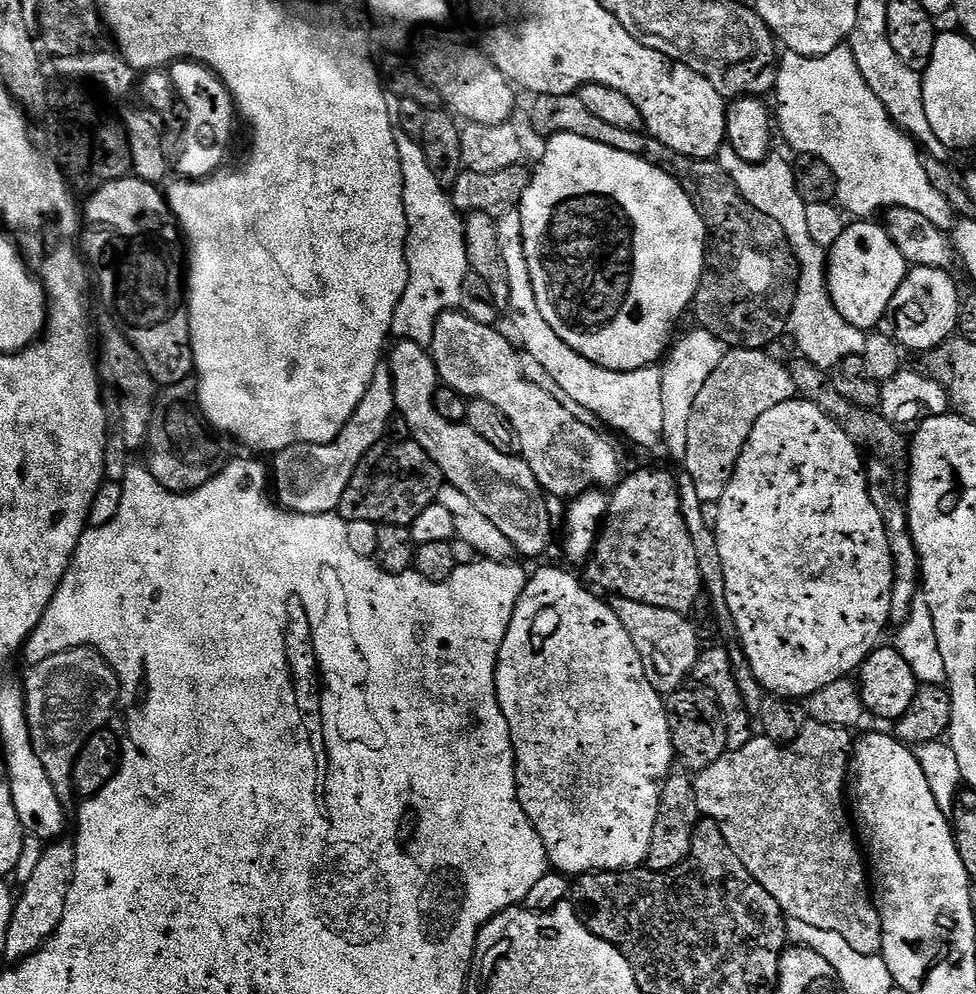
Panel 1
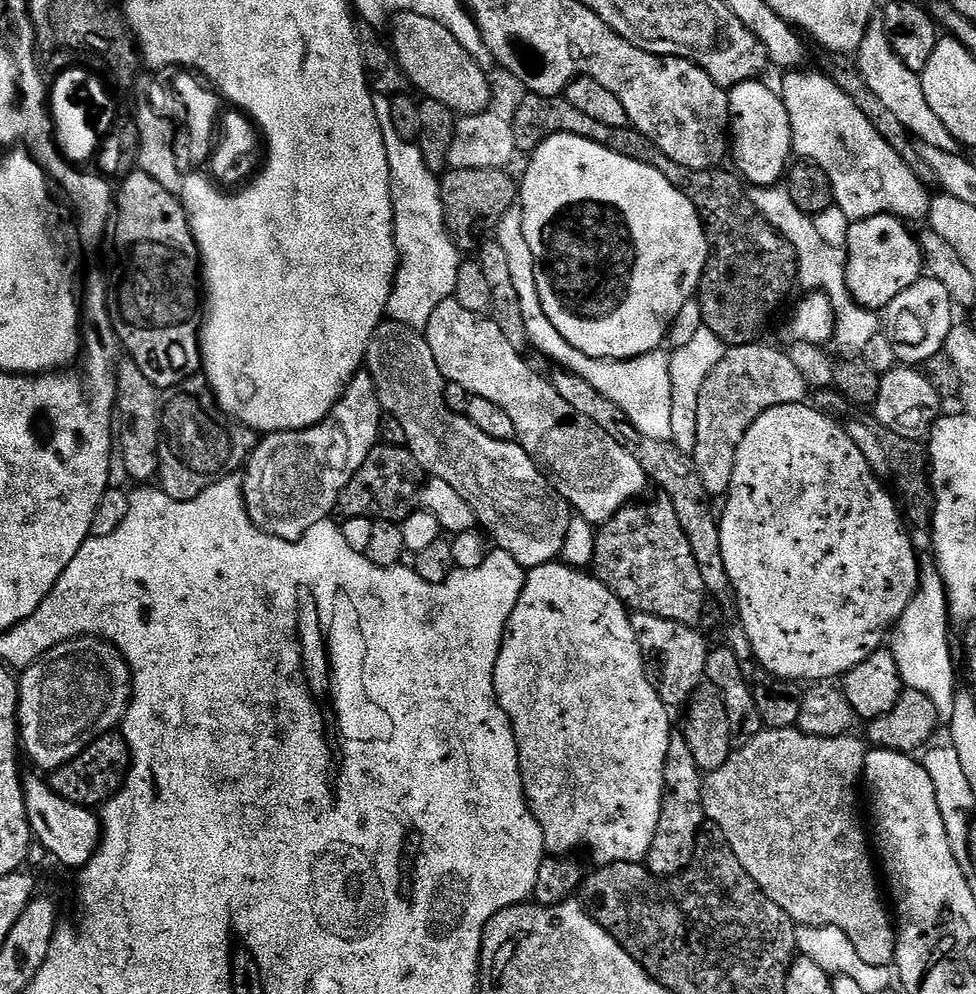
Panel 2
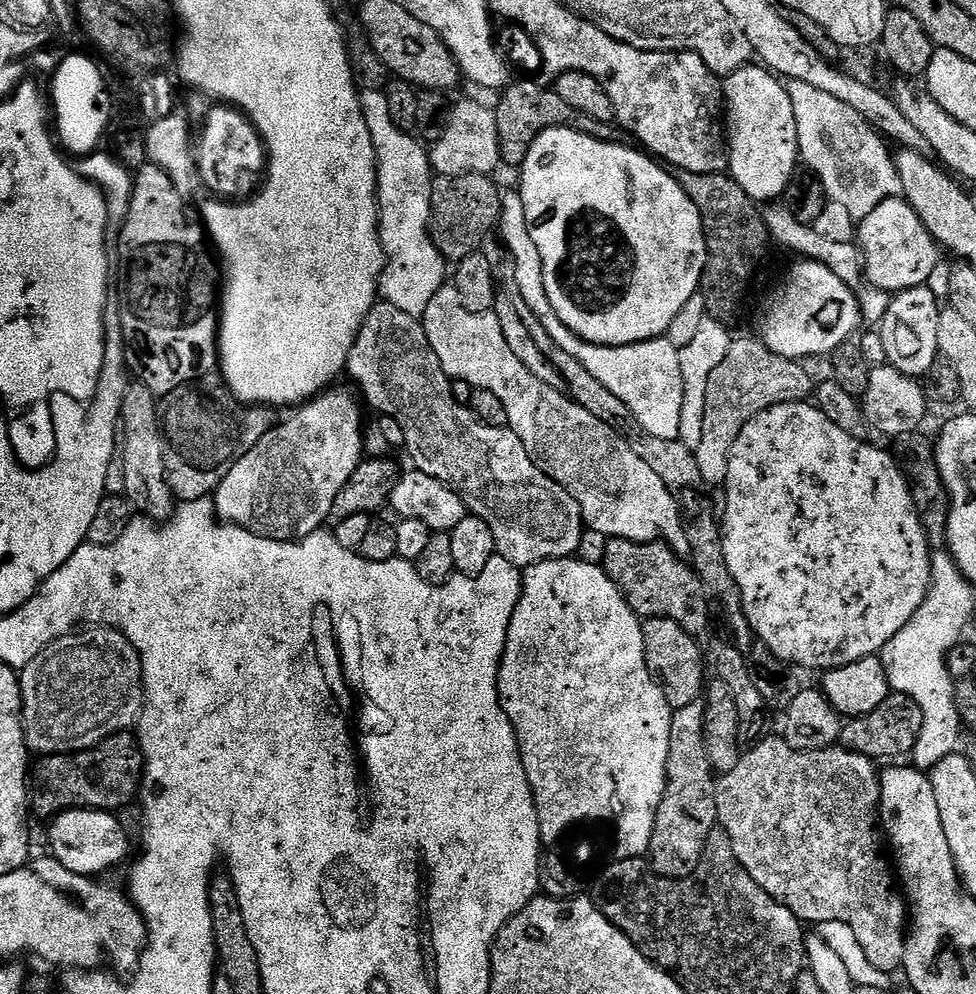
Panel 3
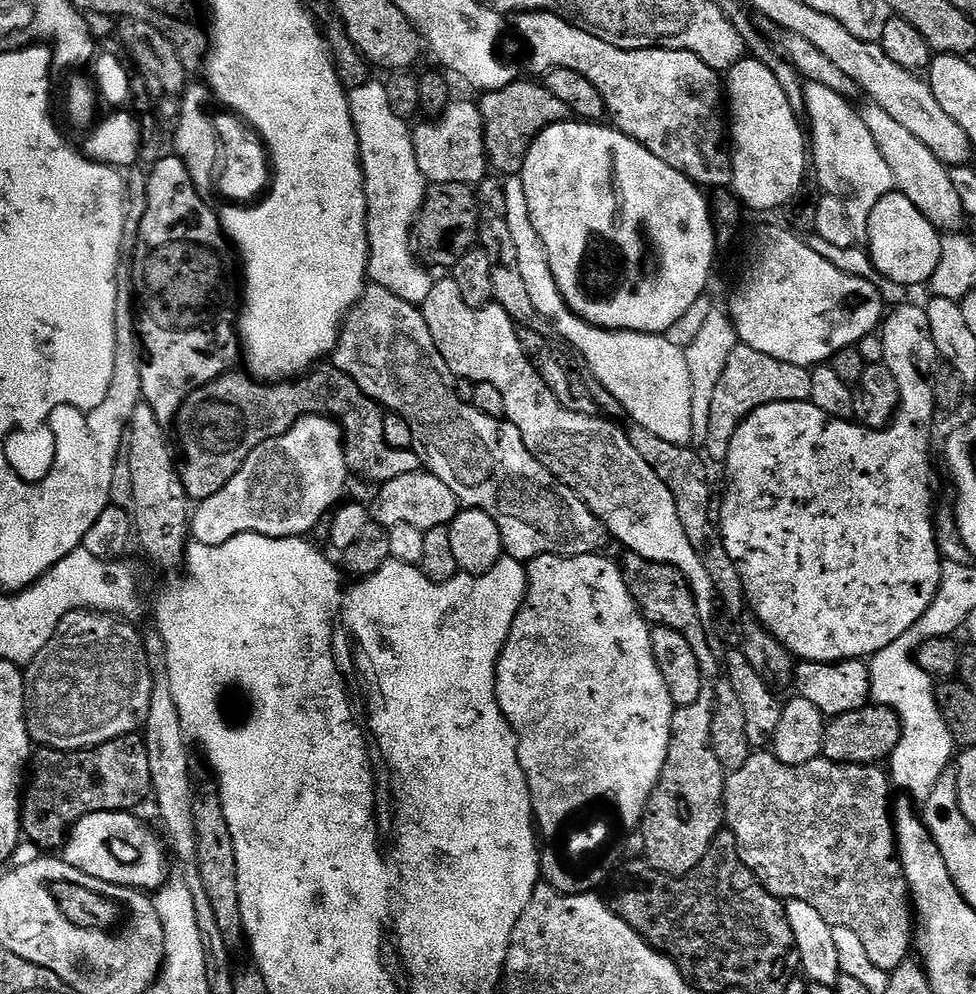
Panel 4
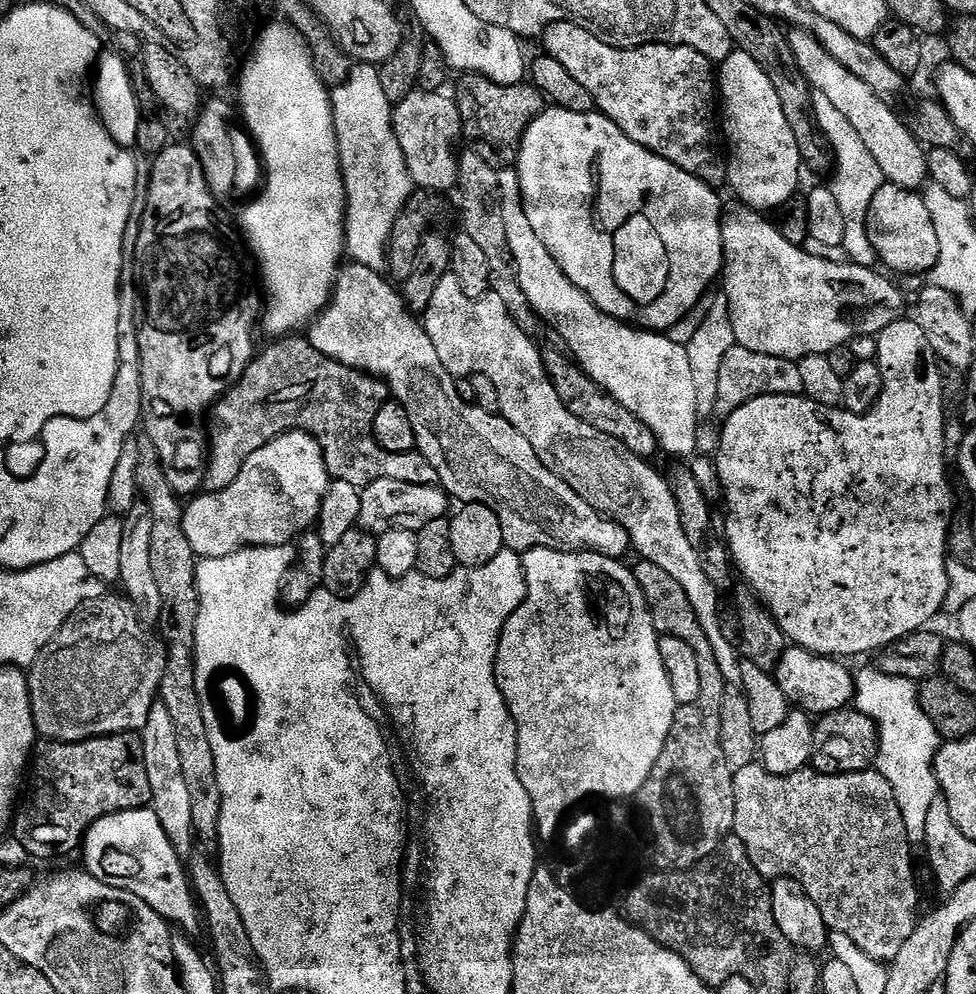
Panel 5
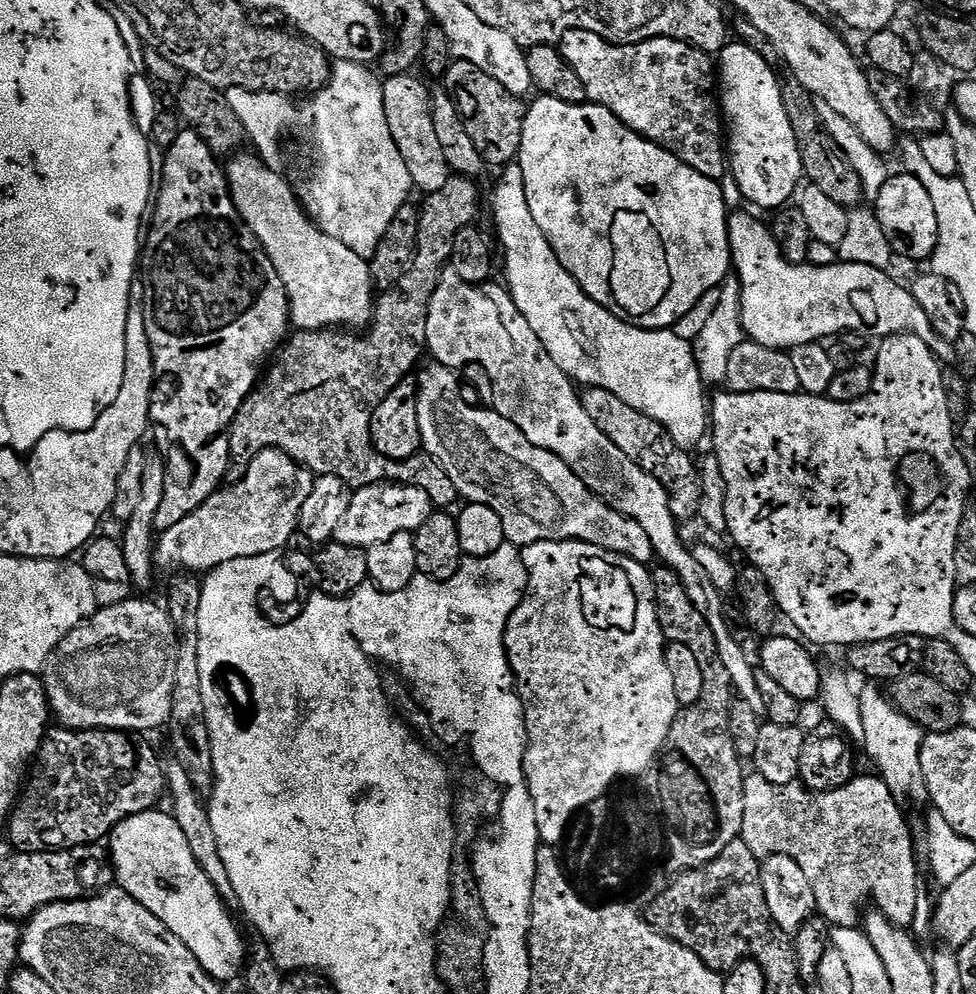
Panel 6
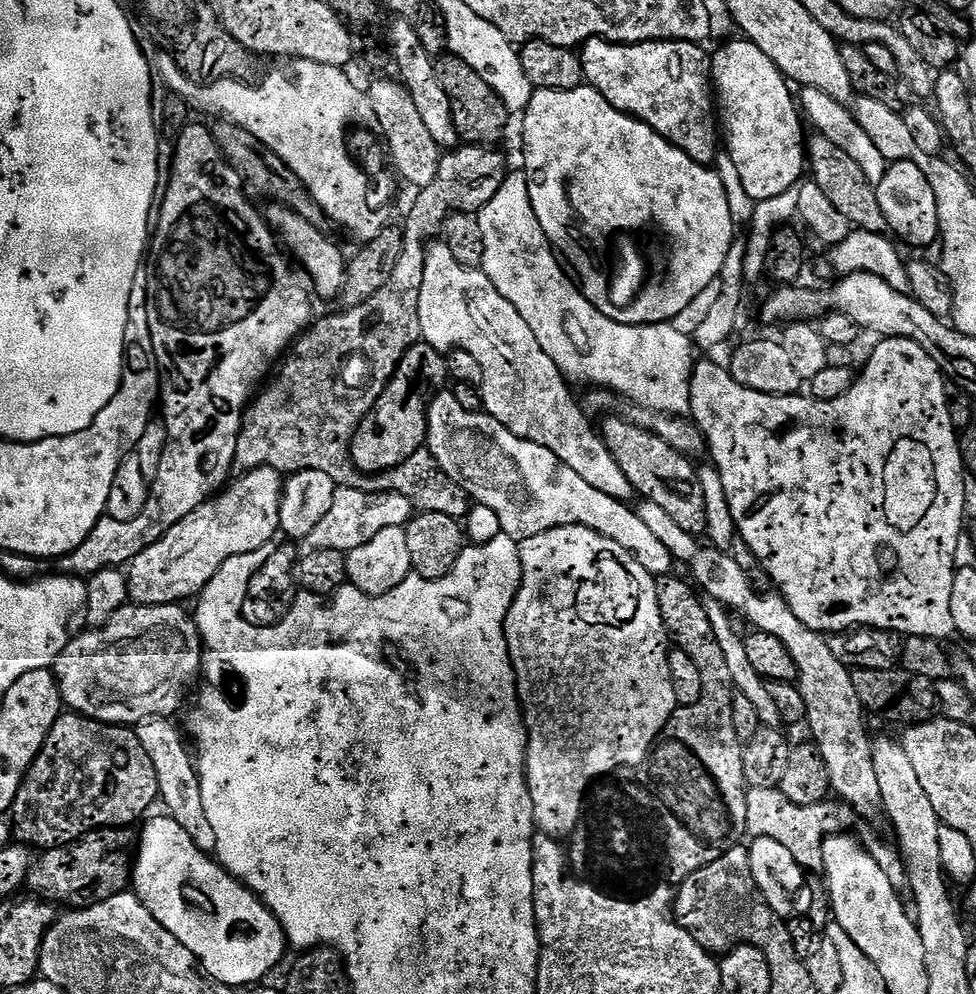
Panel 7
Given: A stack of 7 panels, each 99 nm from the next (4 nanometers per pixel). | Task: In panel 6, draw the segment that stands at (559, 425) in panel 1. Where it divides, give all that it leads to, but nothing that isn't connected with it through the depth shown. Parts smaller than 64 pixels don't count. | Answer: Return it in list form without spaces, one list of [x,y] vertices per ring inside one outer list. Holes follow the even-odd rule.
[[[444,274],[434,290],[434,298],[430,298],[430,310],[426,318],[426,348],[432,351],[431,359],[435,363],[453,370],[463,369],[466,364],[477,364],[490,374],[490,382],[494,390],[491,407],[502,418],[514,422],[534,446],[562,458],[578,478],[595,496],[601,496],[614,510],[628,516],[650,537],[650,546],[658,557],[659,563],[672,568],[678,578],[686,586],[686,594],[690,594],[690,602],[702,610],[706,622],[710,622],[710,630],[714,630],[714,638],[720,647],[722,662],[732,679],[732,687],[739,699],[750,702],[754,714],[764,716],[766,702],[762,702],[762,694],[758,691],[756,681],[757,669],[752,668],[742,645],[736,641],[728,620],[724,617],[725,597],[710,582],[706,570],[698,566],[692,557],[692,548],[680,541],[676,533],[678,521],[670,510],[670,496],[667,490],[642,466],[630,462],[598,426],[586,414],[580,401],[577,385],[550,358],[550,354],[542,346],[538,334],[530,330],[530,322],[522,318],[518,306],[509,298],[507,287],[500,286],[492,292],[496,300],[491,300],[484,293],[483,287],[467,284],[453,274]]]

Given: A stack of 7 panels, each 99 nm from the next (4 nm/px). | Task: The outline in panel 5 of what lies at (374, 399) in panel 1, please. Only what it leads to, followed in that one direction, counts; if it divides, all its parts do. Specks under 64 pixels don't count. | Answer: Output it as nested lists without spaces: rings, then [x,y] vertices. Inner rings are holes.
[[[310,432],[283,433],[246,458],[246,464],[230,486],[220,492],[205,491],[187,501],[184,533],[197,558],[206,560],[229,556],[243,548],[291,545],[319,521],[320,507],[328,493],[329,483],[330,475],[318,440]]]

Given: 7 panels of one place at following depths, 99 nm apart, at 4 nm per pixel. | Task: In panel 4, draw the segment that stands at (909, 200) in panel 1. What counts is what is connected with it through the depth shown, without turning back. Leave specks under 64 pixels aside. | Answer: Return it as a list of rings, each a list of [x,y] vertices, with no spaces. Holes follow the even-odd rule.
[[[809,80],[804,85],[804,112],[810,125],[810,160],[820,179],[819,187],[827,195],[839,198],[842,206],[846,206],[846,214],[850,214],[857,237],[864,238],[868,234],[868,219],[874,206],[895,189],[896,183],[863,115],[848,104],[851,104],[849,97],[834,94],[834,90],[826,90],[826,86],[818,82]]]

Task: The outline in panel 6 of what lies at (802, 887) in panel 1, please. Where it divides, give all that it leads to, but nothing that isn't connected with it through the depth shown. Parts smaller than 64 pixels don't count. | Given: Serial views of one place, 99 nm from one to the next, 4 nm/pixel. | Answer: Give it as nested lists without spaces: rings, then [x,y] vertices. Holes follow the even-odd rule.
[[[755,774],[744,778],[744,813],[740,839],[761,858],[785,856],[794,858],[802,866],[802,874],[814,890],[816,912],[837,928],[854,928],[861,923],[864,903],[871,898],[875,907],[891,924],[907,929],[916,920],[920,908],[920,868],[916,865],[916,844],[912,841],[912,828],[900,809],[901,801],[886,786],[879,775],[857,775],[846,786],[834,790],[813,792],[797,782],[774,786],[766,778]]]

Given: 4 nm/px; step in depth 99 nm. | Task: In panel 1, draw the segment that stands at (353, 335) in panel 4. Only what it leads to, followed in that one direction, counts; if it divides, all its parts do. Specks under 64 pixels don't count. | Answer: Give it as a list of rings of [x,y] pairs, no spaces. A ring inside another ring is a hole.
[[[397,339],[395,343],[387,353],[386,367],[392,375],[396,412],[408,427],[407,435],[430,454],[445,481],[462,490],[478,511],[510,538],[521,557],[542,555],[552,536],[554,518],[547,510],[548,496],[538,478],[534,478],[534,470],[519,455],[508,456],[512,454],[505,449],[490,446],[490,442],[470,430],[467,422],[455,424],[441,418],[434,408],[438,377],[431,351],[413,340]]]

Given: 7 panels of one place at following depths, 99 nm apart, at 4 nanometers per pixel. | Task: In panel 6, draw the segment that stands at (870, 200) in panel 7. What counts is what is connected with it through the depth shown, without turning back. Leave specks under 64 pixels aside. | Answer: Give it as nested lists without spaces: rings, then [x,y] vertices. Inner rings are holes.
[[[795,82],[781,83],[780,89],[782,106],[786,106],[786,118],[790,118],[790,127],[798,142],[798,154],[802,158],[807,183],[818,186],[818,190],[824,191],[831,200],[838,202],[838,206],[849,210],[857,207],[864,200],[864,187],[858,174],[854,174],[854,166],[850,166],[846,154],[842,154],[838,142],[830,138],[830,130],[826,130],[818,114],[816,97],[808,93],[806,86]]]

